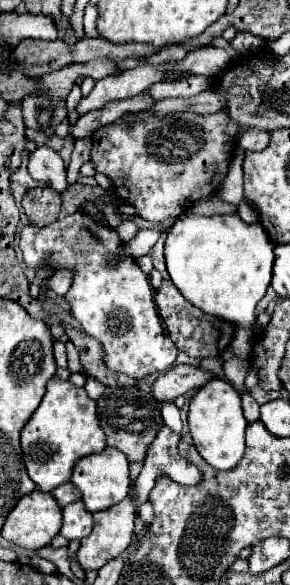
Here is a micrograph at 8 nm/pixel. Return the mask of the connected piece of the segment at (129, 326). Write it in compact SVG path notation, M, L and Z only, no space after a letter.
M82 209L46 227L26 225L20 231L20 249L28 267L36 269L42 261L48 261L54 269L74 271L72 287L64 295L72 307L72 315L80 321L88 335L102 341L106 365L112 371L138 379L148 373L162 373L170 369L178 357L178 349L164 333L152 301L154 291L150 281L134 259L122 259L116 267L106 267L108 257L116 255L120 245L122 243L112 227L98 225Z

